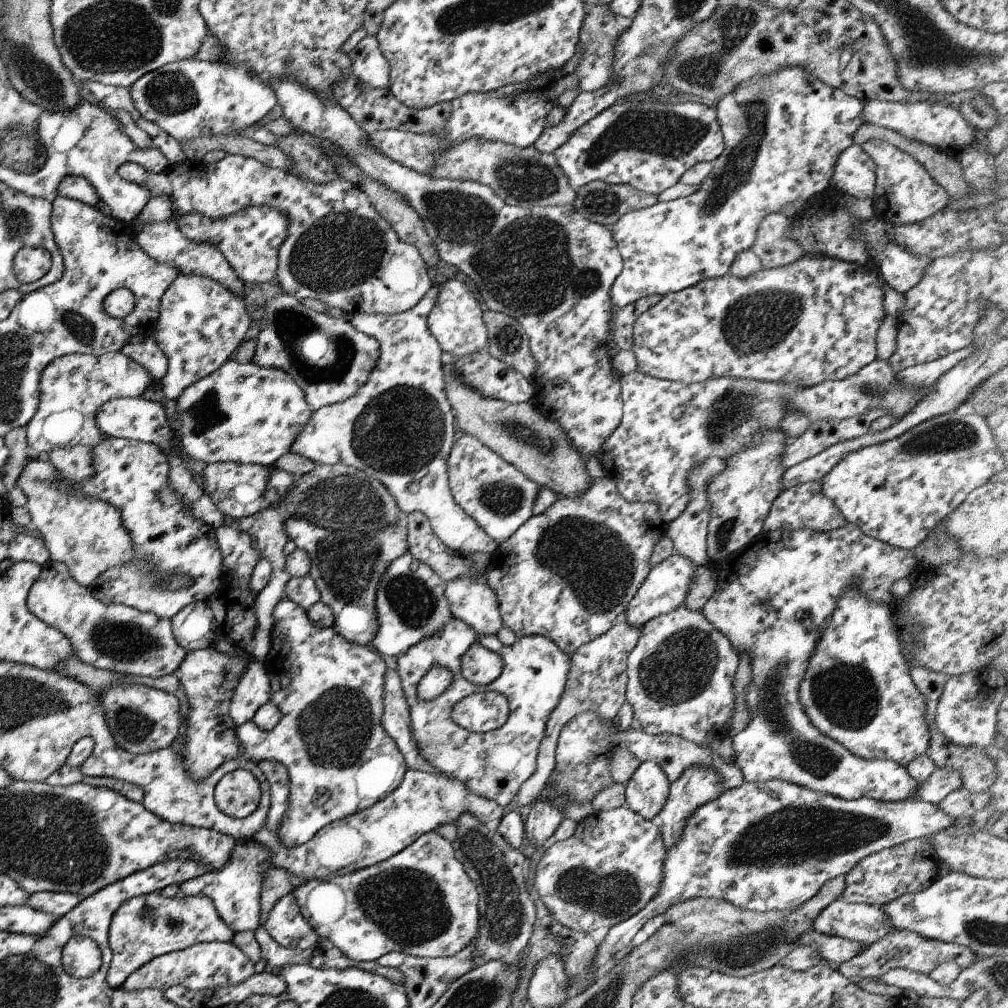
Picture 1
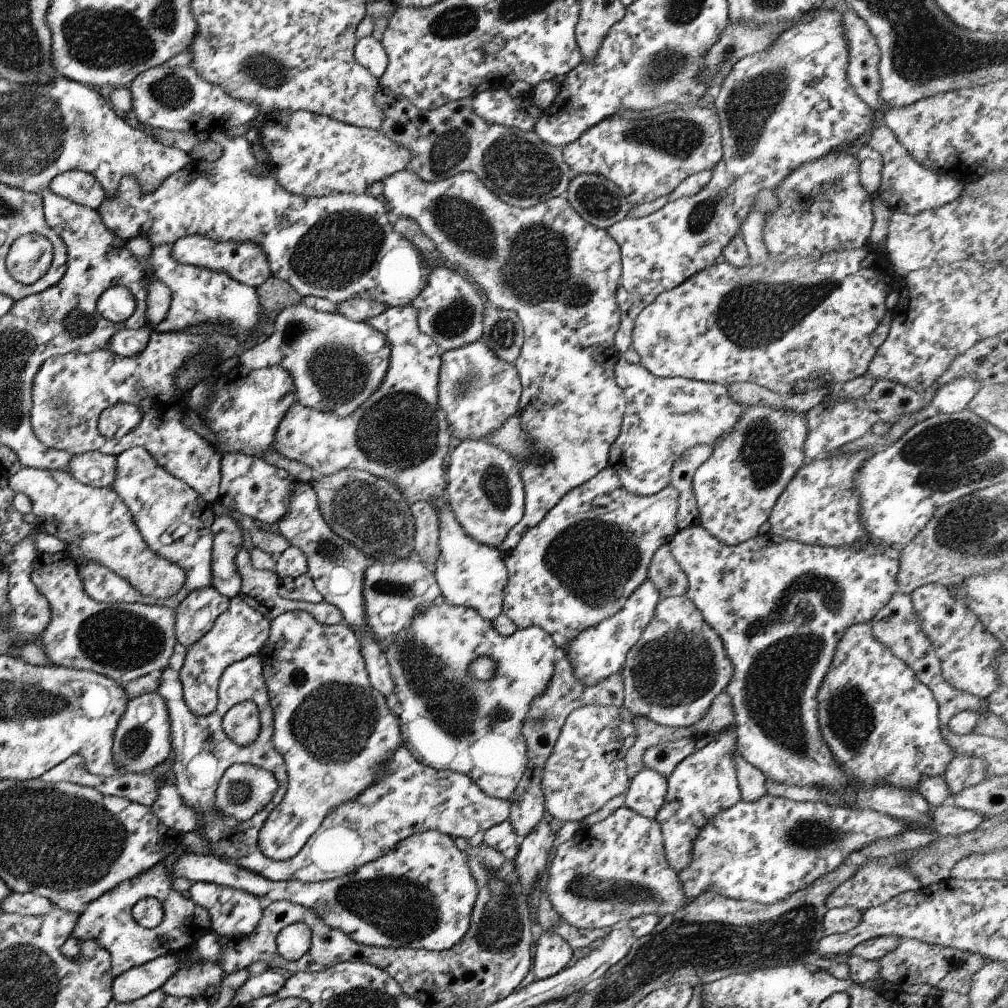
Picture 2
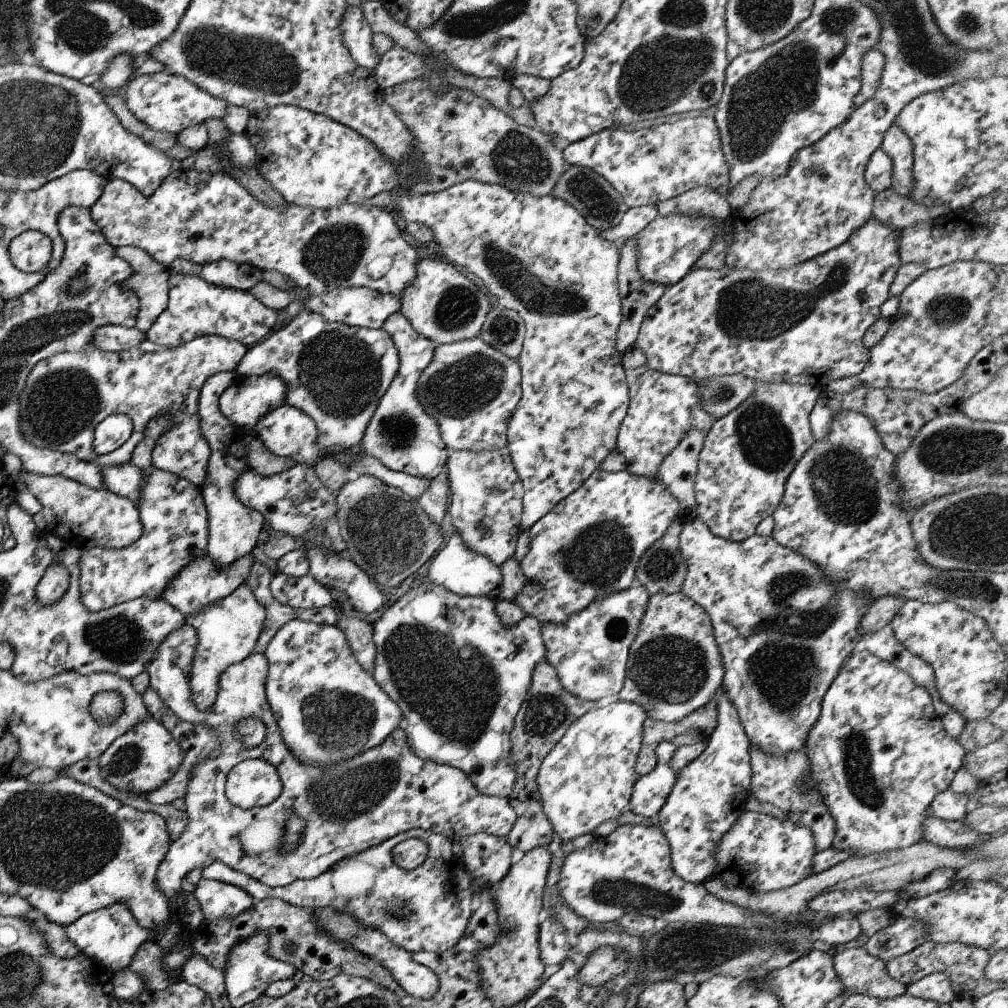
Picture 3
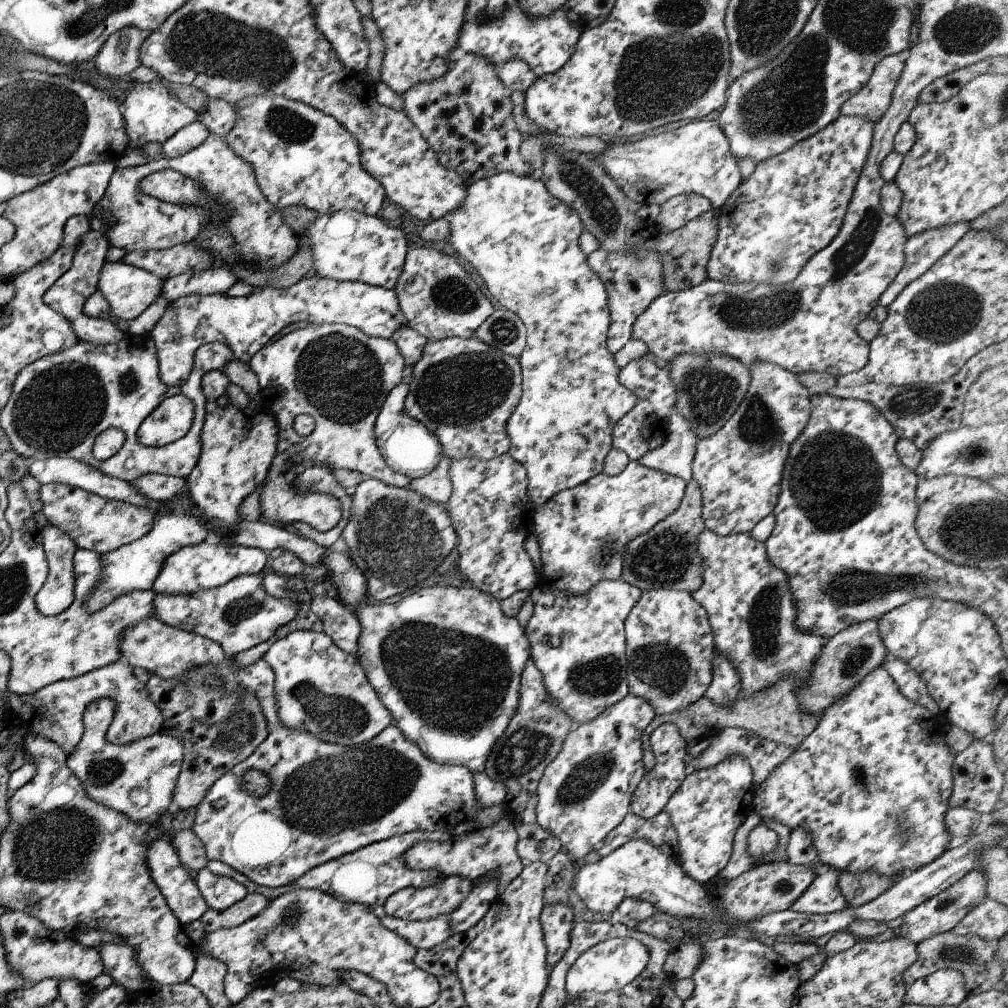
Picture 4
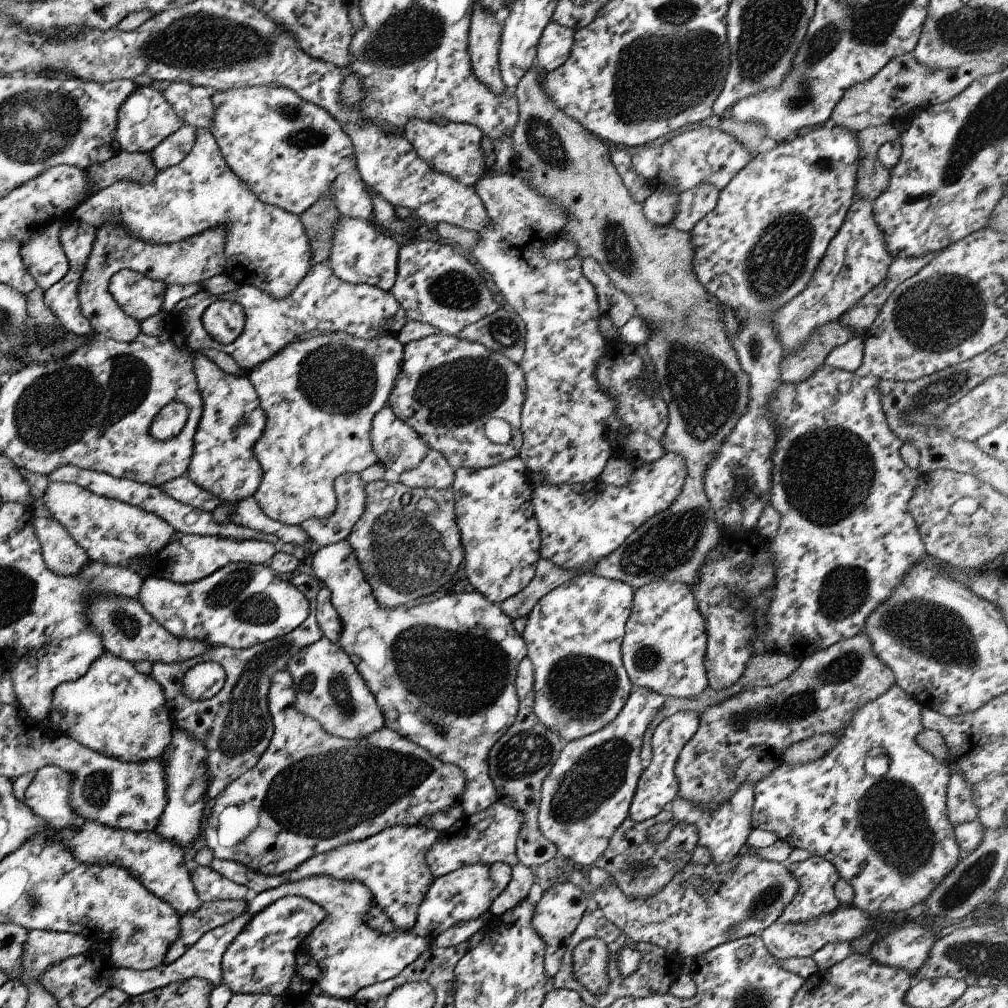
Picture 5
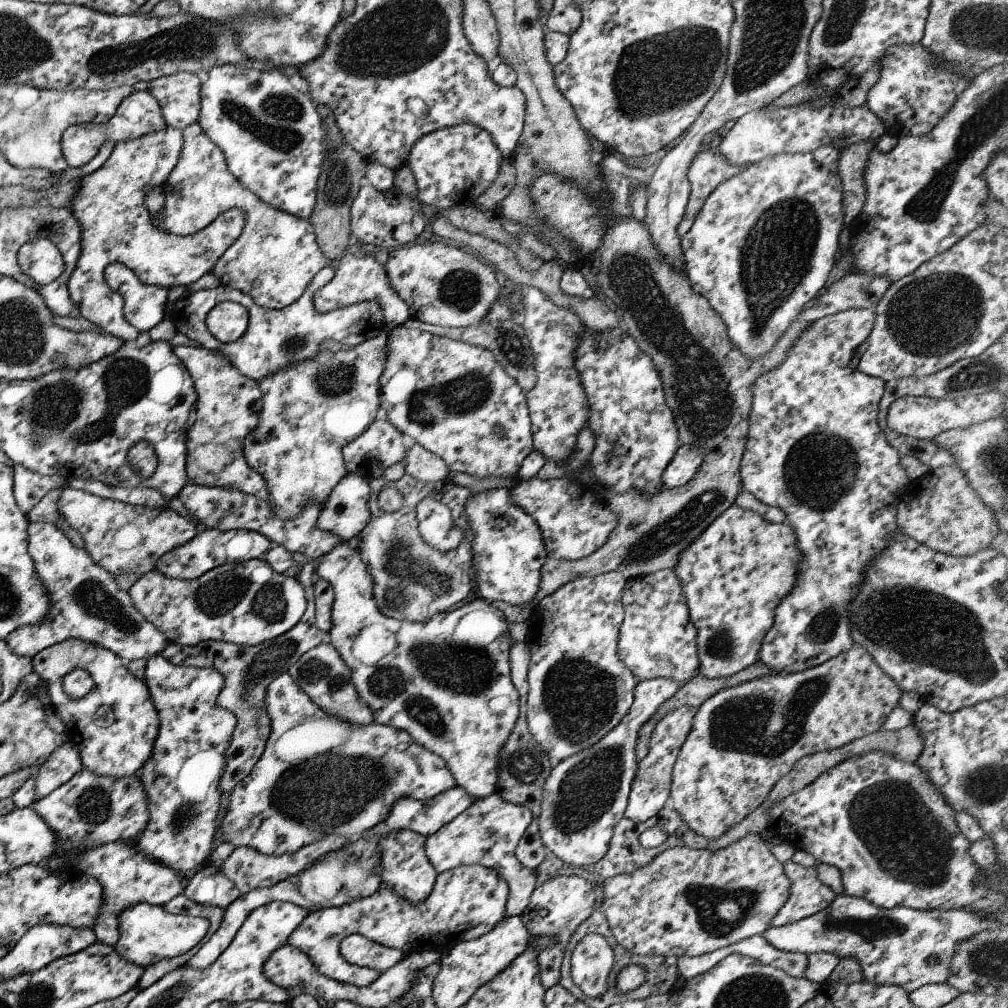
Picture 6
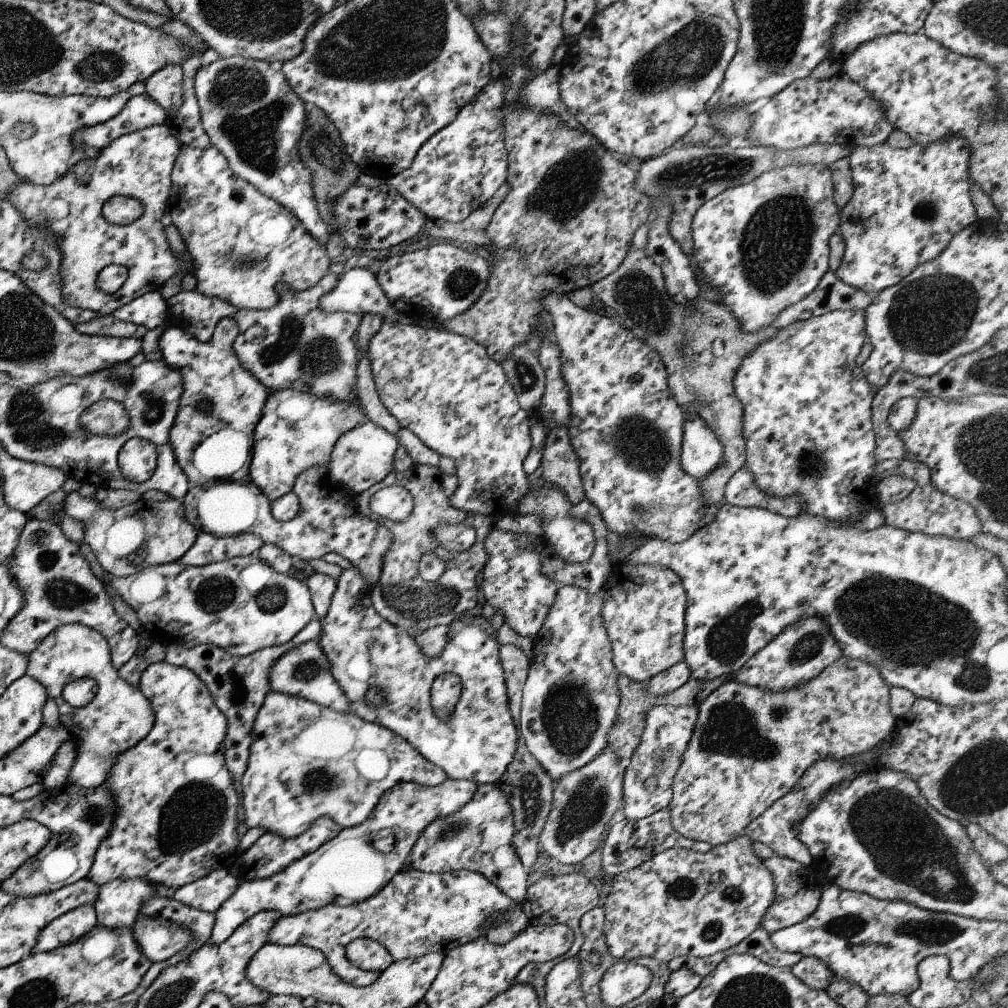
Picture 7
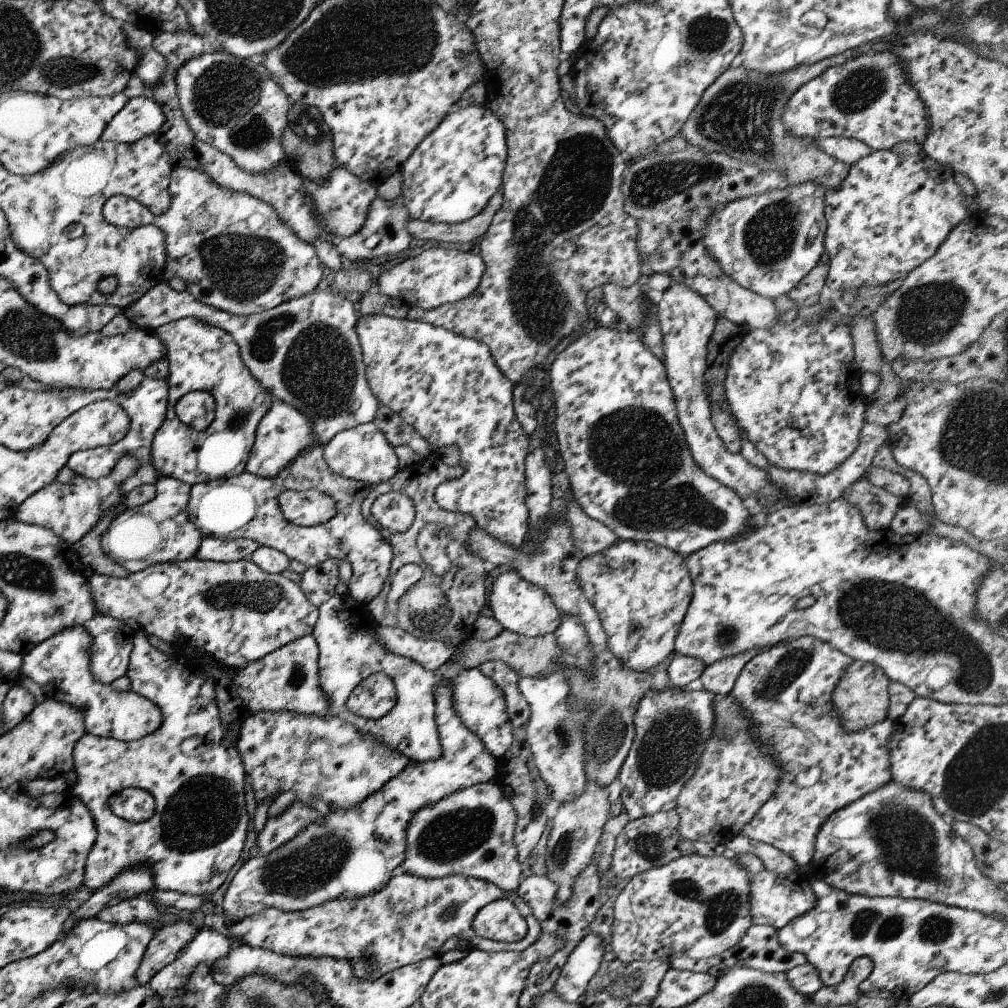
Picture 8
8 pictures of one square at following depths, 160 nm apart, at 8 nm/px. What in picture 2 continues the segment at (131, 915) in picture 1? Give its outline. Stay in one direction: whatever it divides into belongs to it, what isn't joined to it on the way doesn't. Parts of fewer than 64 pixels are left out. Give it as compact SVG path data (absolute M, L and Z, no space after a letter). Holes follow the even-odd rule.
M182 844L176 846L174 853L156 862L148 871L119 883L98 899L87 903L73 925L70 937L81 940L93 939L110 956L109 972L113 978L131 967L145 964L154 958L191 949L210 928L207 911L197 906L191 899L185 899L172 887L170 867L183 853ZM141 898L156 898L162 904L162 920L152 929L146 929L131 918L131 907Z

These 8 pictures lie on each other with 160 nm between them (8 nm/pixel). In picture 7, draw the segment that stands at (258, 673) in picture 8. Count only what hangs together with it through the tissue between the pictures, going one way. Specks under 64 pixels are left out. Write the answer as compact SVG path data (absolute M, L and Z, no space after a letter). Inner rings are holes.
M315 639L291 647L279 656L268 670L268 685L276 693L299 697L337 712L348 712L347 697L331 676L329 663Z

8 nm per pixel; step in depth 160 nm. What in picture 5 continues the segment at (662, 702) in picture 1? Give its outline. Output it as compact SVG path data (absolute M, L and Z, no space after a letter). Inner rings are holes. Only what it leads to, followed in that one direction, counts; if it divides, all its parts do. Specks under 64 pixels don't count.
M658 580L633 591L630 613L620 644L623 668L631 690L648 688L664 697L694 697L707 686L703 664L706 632L691 588L677 581Z

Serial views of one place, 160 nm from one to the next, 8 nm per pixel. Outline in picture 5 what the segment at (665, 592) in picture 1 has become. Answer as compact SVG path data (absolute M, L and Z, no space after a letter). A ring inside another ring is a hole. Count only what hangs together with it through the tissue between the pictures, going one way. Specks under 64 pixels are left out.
M589 572L581 573L545 593L526 616L526 625L520 637L533 667L532 711L537 721L551 732L556 732L563 741L580 739L611 722L631 692L630 680L622 665L620 644L631 610L633 591L626 582Z

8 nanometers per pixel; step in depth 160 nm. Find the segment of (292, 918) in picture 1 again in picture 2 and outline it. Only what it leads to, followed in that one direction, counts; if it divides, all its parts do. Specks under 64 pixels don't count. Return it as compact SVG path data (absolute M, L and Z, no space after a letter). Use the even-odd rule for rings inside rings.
M293 923L276 934L275 950L286 961L301 958L310 947L310 931L305 923Z

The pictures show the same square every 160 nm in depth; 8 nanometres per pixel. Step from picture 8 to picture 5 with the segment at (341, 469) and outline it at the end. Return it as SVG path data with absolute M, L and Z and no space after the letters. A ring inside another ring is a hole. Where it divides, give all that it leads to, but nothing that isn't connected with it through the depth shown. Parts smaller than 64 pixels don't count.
M387 404L373 416L370 422L368 439L372 451L377 457L377 463L387 470L393 470L395 474L401 474L415 468L423 455L429 450L426 443L419 438L419 435L402 420L399 420Z

